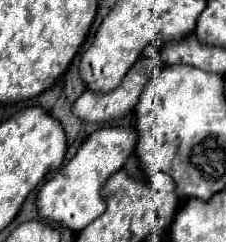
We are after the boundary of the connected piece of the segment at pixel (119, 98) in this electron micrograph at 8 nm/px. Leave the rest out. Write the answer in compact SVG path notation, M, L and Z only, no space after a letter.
M159 57L139 59L123 77L117 89L109 93L93 93L87 89L73 103L73 115L89 123L103 123L125 117L139 101L139 95L143 93L147 81L155 77L161 69L163 69L163 61Z

